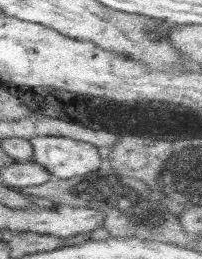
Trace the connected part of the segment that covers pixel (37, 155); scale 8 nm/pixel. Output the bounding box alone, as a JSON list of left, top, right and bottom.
[29,136,103,180]

